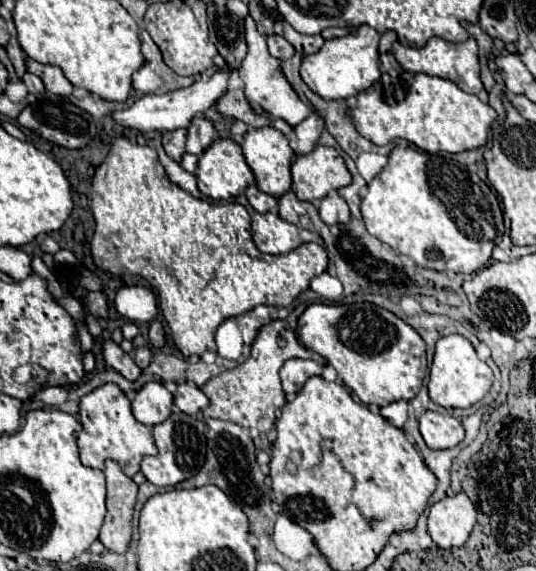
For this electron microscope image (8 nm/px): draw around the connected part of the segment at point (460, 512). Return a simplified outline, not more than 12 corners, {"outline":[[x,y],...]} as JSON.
{"outline":[[465,492],[435,502],[427,530],[439,548],[463,546],[477,512]]}

